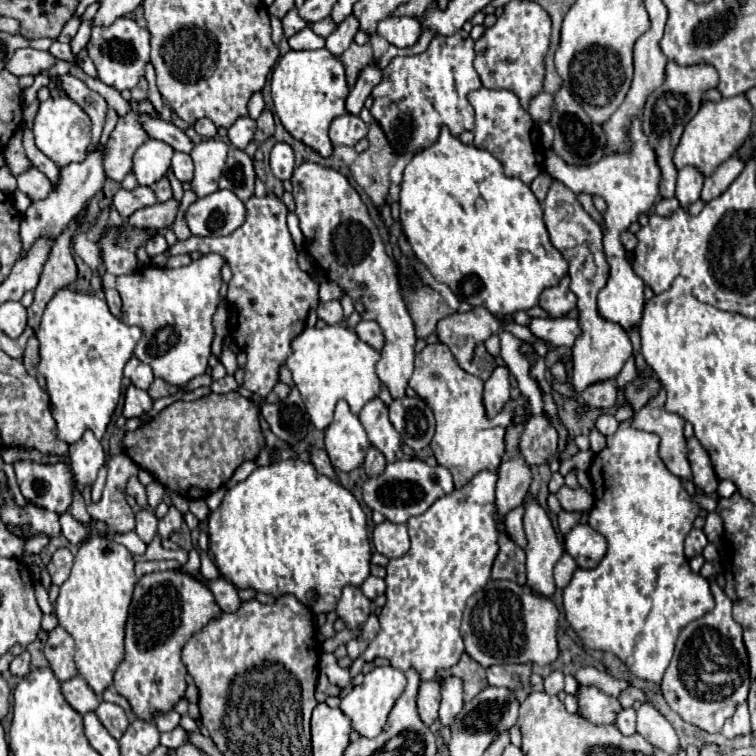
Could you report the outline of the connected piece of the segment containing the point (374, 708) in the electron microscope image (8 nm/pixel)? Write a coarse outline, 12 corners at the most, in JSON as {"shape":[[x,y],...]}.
{"shape":[[374,668],[342,698],[360,736],[376,738],[406,688],[402,670]]}

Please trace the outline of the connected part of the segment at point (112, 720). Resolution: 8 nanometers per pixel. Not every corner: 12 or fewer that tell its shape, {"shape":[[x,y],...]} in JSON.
{"shape":[[110,702],[96,710],[100,724],[116,738],[128,728],[126,712]]}

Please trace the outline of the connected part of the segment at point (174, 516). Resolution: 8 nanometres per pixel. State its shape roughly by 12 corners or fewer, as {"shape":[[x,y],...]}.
{"shape":[[174,506],[159,520],[162,539],[182,526],[182,514]]}

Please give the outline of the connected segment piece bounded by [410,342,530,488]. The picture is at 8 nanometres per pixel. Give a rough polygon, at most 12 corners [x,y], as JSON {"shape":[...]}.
{"shape":[[450,348],[416,354],[410,386],[436,416],[430,448],[456,488],[496,472],[512,398],[488,418],[484,382]]}

